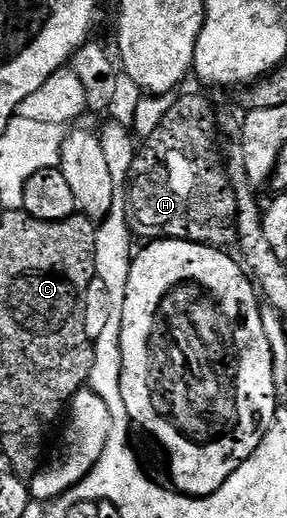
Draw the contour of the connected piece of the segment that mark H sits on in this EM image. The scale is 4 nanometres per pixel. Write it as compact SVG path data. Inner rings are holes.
M194 93L191 97L179 96L175 105L167 115L164 116L163 122L160 123L158 130L152 132L150 138L141 142L140 148L135 155L135 161L132 163L129 185L127 187L127 223L135 238L146 237L142 239L177 239L180 241L195 241L198 245L209 245L211 247L230 247L238 240L238 204L234 187L230 183L230 174L227 166L224 164L224 157L218 154L218 133L220 137L220 125L218 129L218 117L214 114L214 105L206 97Z

